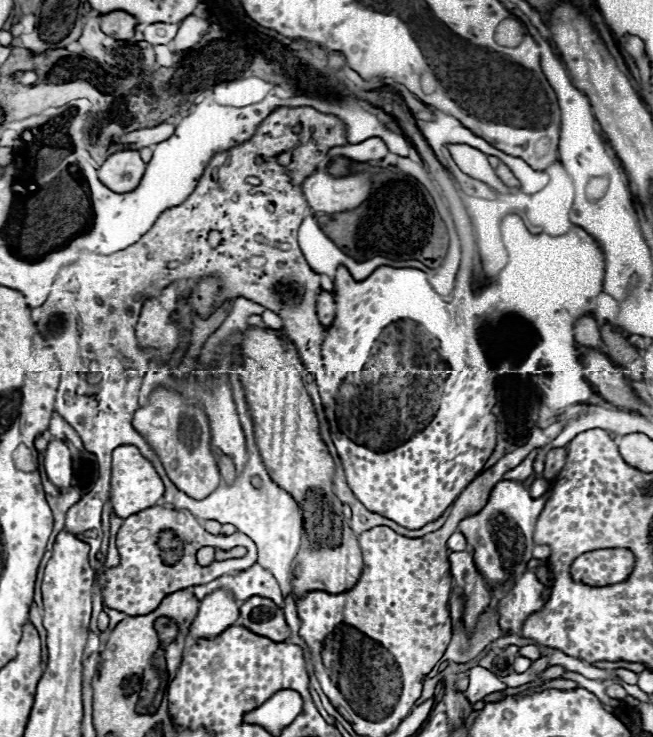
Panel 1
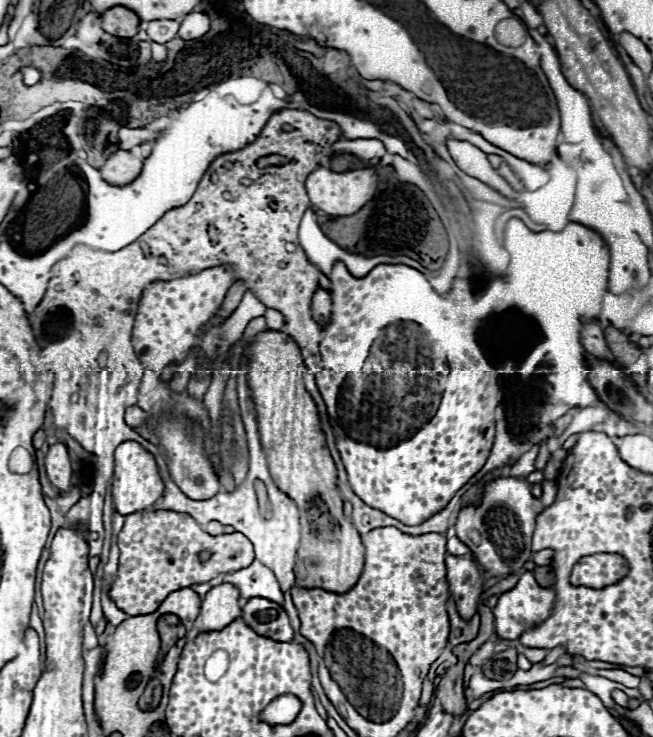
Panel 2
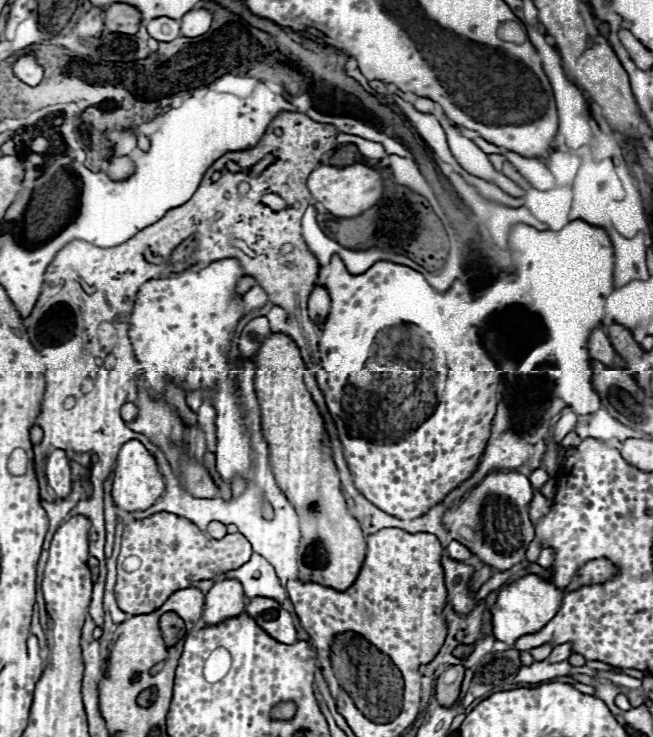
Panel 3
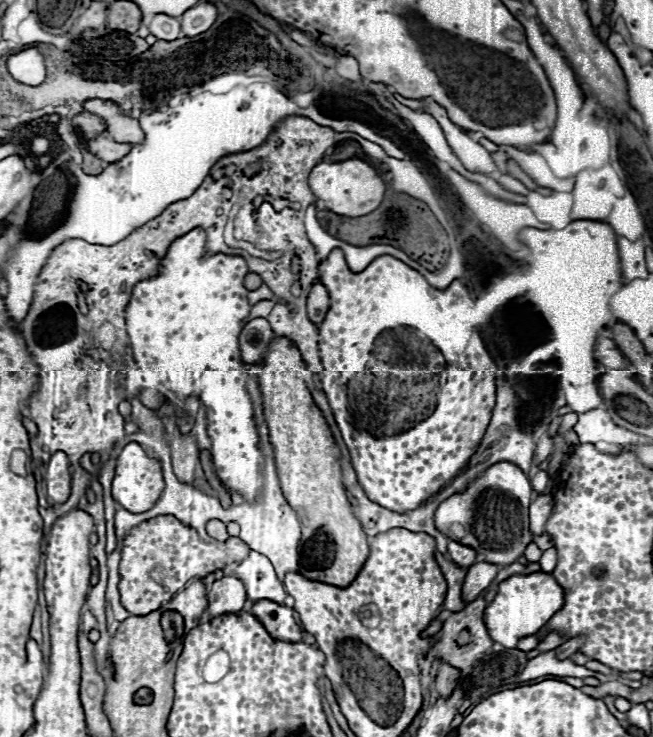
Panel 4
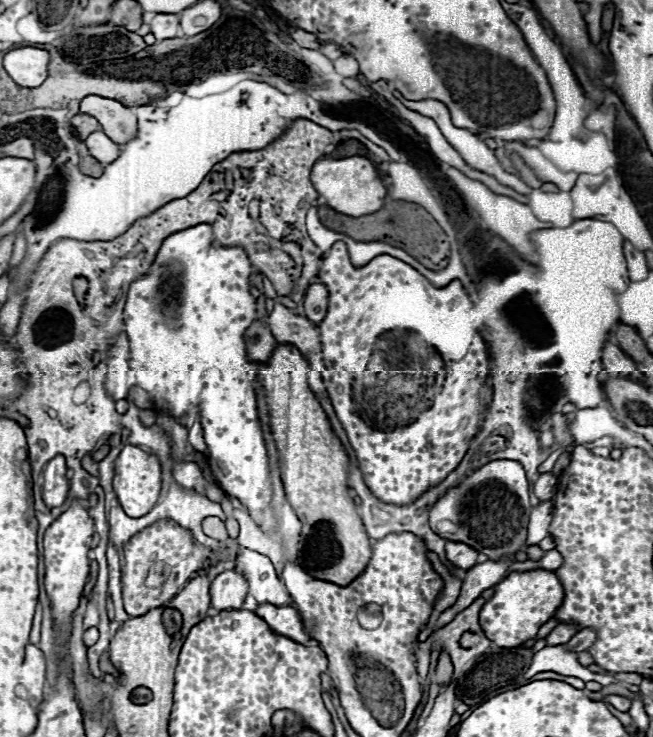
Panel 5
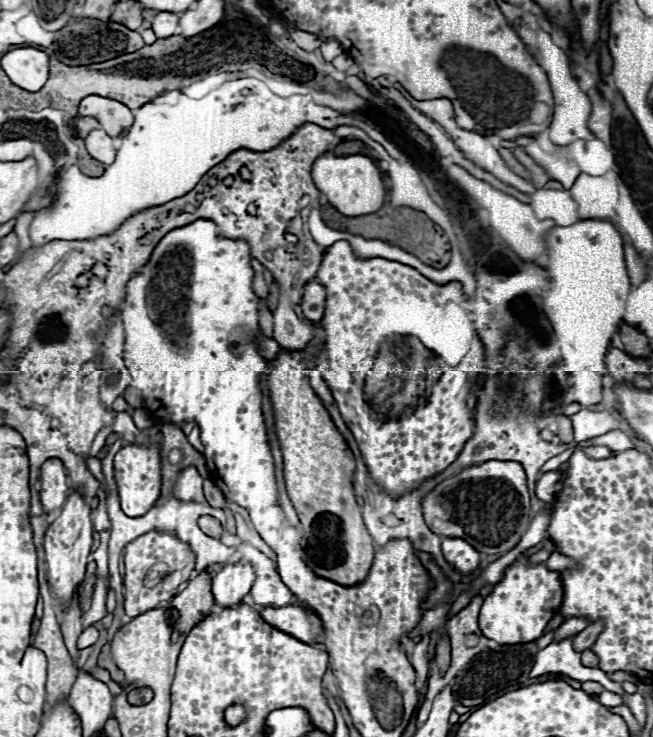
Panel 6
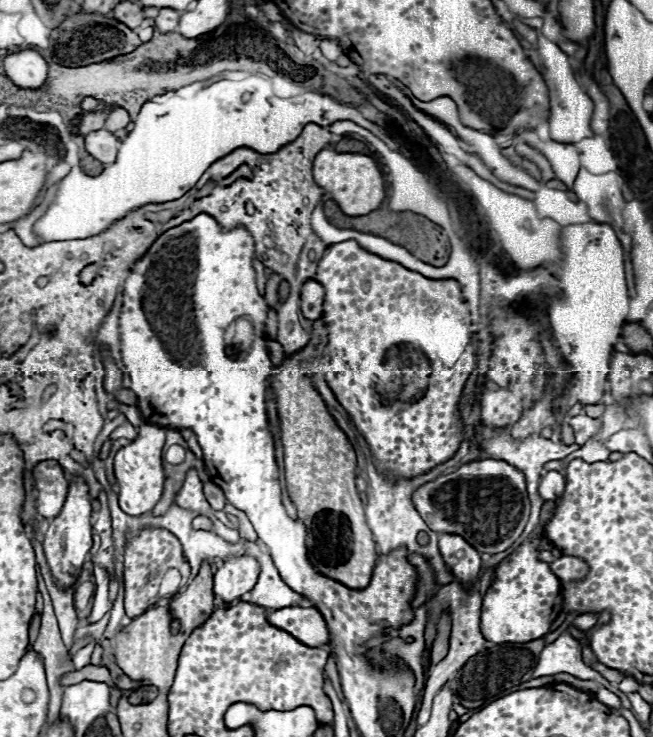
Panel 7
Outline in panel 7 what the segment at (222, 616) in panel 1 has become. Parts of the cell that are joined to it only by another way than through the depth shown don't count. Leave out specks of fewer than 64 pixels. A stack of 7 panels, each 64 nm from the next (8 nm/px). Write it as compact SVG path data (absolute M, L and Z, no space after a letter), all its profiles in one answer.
M230 556L214 574L214 594L224 602L234 602L250 592L258 580L260 564L252 556Z

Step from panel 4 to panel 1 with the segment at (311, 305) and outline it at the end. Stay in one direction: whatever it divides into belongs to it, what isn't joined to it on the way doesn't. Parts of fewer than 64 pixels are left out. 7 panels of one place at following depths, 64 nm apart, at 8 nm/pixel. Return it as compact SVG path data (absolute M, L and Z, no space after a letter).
M320 292L316 300L316 314L324 326L330 326L334 320L334 296L330 292Z

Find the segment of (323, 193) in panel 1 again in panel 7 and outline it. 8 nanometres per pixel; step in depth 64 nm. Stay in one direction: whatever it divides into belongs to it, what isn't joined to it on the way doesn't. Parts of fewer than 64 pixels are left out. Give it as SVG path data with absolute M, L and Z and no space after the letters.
M332 148L320 150L314 158L314 180L330 194L330 198L338 202L342 212L348 216L364 216L376 210L386 196L382 172L378 170L376 162L364 154L336 152Z

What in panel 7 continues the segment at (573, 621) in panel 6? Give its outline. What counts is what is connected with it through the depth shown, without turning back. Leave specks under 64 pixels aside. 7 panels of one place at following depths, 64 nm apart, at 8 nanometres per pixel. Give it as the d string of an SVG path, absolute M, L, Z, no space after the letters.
M580 614L576 620L574 620L574 626L578 628L578 630L590 630L590 628L594 628L596 626L596 622L598 622L598 614Z

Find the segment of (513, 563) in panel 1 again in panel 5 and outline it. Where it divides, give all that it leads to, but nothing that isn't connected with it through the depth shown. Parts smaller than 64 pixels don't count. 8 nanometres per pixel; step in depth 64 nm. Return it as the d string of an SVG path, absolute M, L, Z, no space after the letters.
M494 460L494 462L488 462L486 466L470 472L468 476L464 476L458 482L458 486L452 486L446 490L446 494L438 496L438 500L430 506L428 522L430 522L430 528L438 536L464 542L464 544L472 546L474 550L486 554L490 560L500 560L502 556L518 552L520 546L524 544L530 510L532 510L532 506L530 506L528 480L526 480L526 472L524 472L522 464L516 460Z

